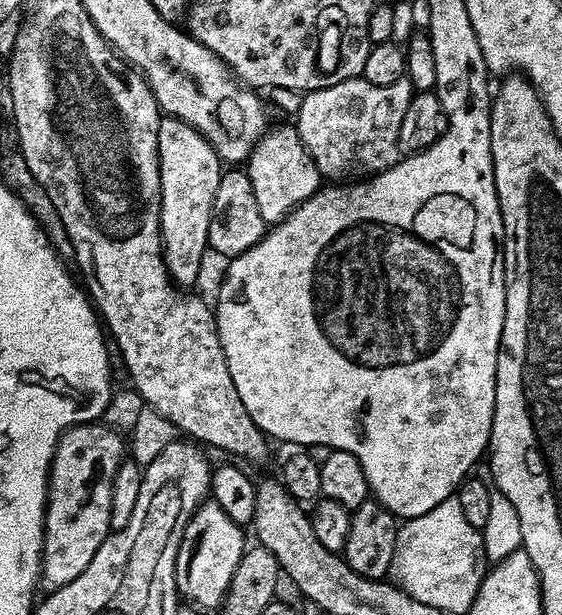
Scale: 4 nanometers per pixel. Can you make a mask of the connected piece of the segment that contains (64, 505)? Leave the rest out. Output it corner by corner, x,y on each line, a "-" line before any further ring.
106,422
78,424
68,428
58,440
54,451
54,459
50,461
50,486
46,493
46,529
42,539
42,571
40,588
49,594
60,590
60,586
68,586
72,578
77,578
92,562
96,550
110,535
110,515
112,514
112,482
116,478
116,470
121,466
124,453
124,436
113,432

